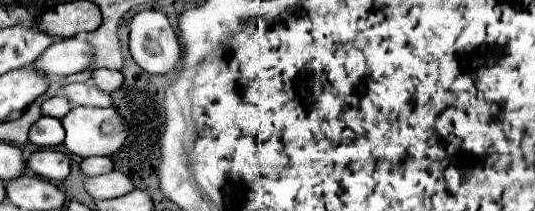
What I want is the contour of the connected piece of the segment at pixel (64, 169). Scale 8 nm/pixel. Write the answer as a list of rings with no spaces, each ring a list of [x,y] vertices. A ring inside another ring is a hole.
[[[39,150],[29,156],[27,166],[41,178],[47,180],[65,180],[71,172],[71,160],[63,152],[53,150]]]

